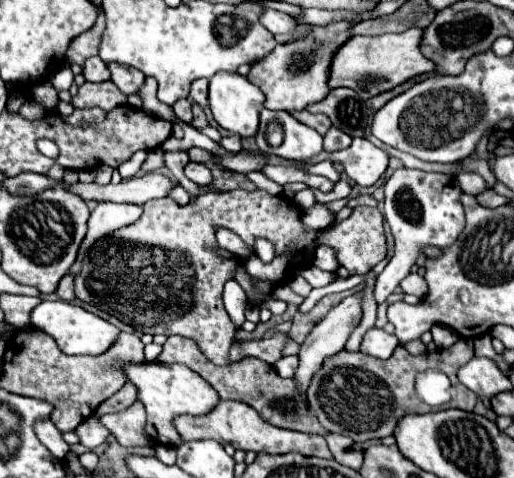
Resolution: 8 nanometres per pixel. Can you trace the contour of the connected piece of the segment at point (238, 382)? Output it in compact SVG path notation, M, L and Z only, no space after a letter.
M173 335L167 339L167 343L163 345L163 361L165 363L183 363L187 367L191 367L193 371L197 371L217 393L221 399L233 399L233 401L241 401L251 405L253 409L257 409L257 413L269 421L275 427L281 429L293 429L293 431L303 431L303 433L313 433L313 435L325 435L327 431L319 425L317 417L313 417L309 413L309 409L305 407L305 403L297 403L297 393L293 387L293 379L281 379L275 369L255 357L247 357L239 363L233 365L225 365L219 367L215 363L211 363L197 347L197 343L193 343L191 339Z

